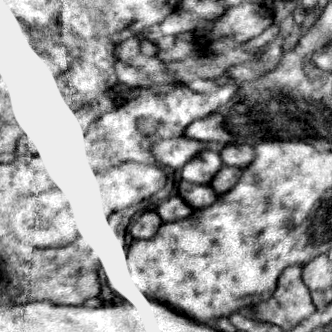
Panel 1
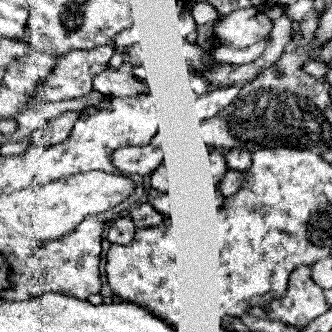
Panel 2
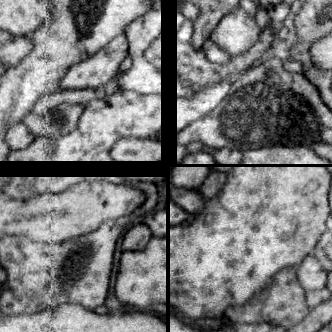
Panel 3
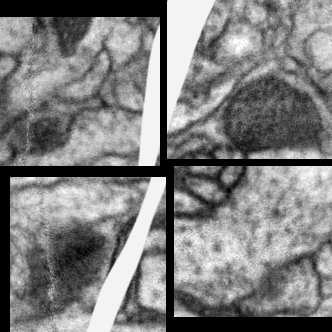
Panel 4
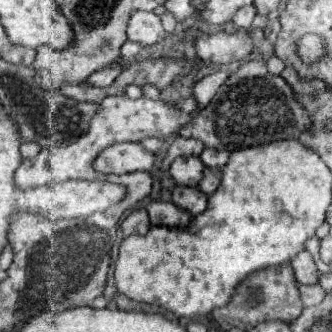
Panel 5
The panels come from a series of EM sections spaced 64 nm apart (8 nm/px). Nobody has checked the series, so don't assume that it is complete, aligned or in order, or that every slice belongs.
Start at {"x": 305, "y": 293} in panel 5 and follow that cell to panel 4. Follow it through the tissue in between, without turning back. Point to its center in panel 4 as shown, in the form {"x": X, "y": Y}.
{"x": 329, "y": 286}

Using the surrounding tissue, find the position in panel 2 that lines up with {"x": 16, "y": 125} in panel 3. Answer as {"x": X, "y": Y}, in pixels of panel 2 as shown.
{"x": 15, "y": 132}

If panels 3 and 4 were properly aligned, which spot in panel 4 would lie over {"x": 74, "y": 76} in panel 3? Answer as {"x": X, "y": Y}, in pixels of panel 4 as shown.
{"x": 59, "y": 92}

